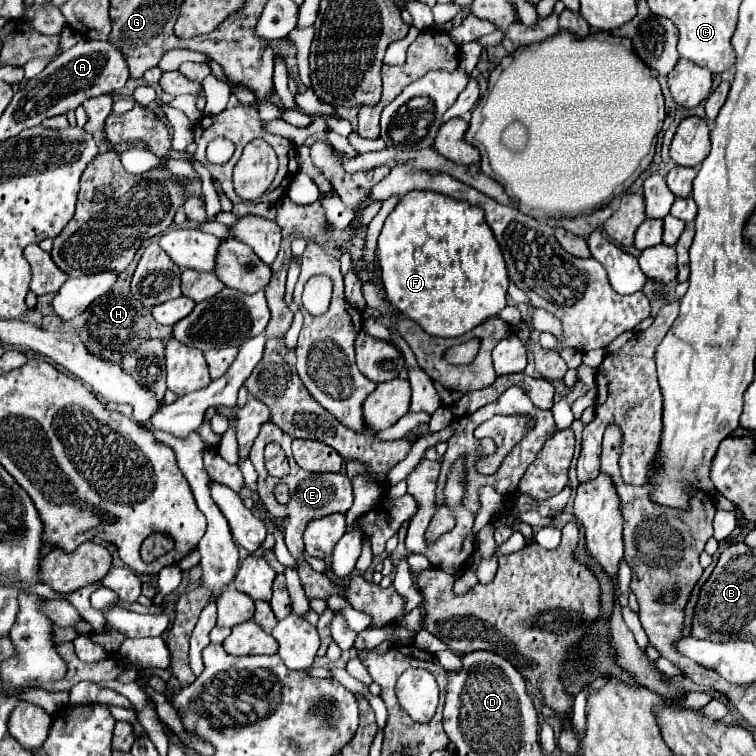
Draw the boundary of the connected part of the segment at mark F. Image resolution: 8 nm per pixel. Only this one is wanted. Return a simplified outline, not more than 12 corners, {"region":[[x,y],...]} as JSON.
{"region":[[398,200],[378,238],[390,304],[432,336],[506,306],[484,212]]}

